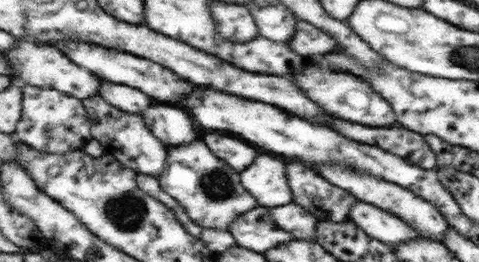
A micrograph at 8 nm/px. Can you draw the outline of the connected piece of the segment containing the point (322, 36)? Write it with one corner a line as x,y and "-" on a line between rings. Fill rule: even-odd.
298,20
294,36
296,36
296,40
292,40
286,45
302,56
308,56
308,54
325,55
338,46
338,41
330,36
330,33
302,20

